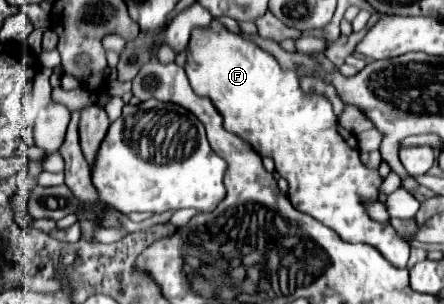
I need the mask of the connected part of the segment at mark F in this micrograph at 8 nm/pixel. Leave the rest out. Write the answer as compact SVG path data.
M214 19L208 27L198 27L196 31L192 31L184 69L188 73L190 85L196 91L196 95L208 97L216 107L216 111L222 115L226 131L238 135L256 153L274 159L278 175L288 181L288 199L298 211L308 213L316 221L328 225L344 241L372 245L384 255L384 259L388 259L388 263L394 263L394 267L400 269L406 267L410 257L409 242L400 239L400 235L396 235L390 223L378 223L370 219L360 203L362 197L378 199L378 187L382 179L378 171L370 171L368 167L362 165L354 135L350 133L348 137L344 135L332 111L332 105L324 95L302 93L298 77L292 71L282 71L278 61L270 53L262 51L250 39L230 33L218 19Z

